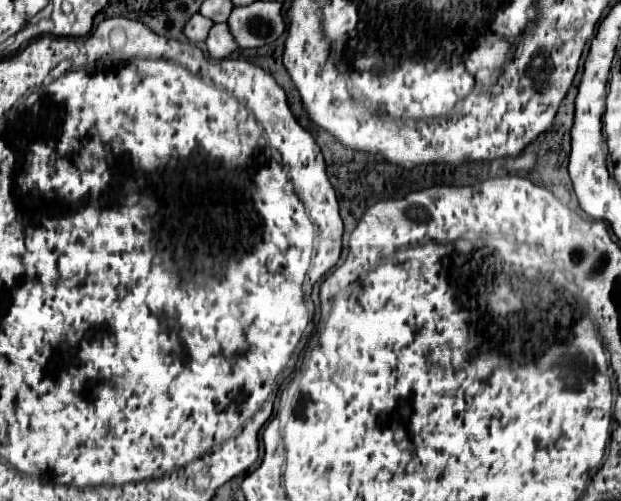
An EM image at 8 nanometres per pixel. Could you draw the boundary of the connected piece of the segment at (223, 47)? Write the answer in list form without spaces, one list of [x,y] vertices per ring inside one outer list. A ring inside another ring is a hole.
[[[213,24],[211,32],[207,34],[205,46],[207,46],[209,56],[217,58],[217,60],[221,60],[221,58],[229,56],[233,50],[237,50],[237,44],[235,44],[227,24]]]

